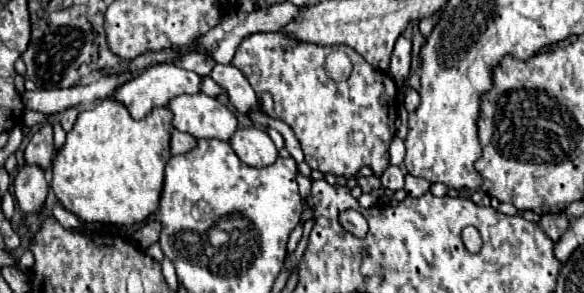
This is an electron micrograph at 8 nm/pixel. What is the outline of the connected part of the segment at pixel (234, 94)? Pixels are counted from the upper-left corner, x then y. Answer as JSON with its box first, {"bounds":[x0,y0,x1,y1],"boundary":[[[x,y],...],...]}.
{"bounds":[210,64,260,114],"boundary":[[[216,64],[210,76],[218,86],[222,86],[226,90],[228,102],[234,104],[234,108],[240,114],[260,110],[260,102],[256,98],[256,92],[252,90],[250,82],[246,80],[246,76],[236,66],[232,66],[232,64],[228,64],[228,66]]]}

